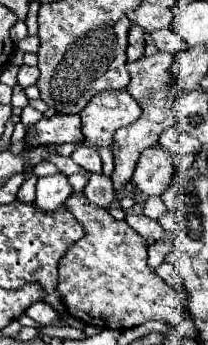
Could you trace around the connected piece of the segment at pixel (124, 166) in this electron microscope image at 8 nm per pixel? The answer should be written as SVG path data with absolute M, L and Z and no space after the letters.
M158 53L154 57L142 57L134 63L128 63L128 73L132 79L130 79L130 85L126 89L136 99L146 99L146 109L142 111L138 121L134 121L132 125L126 125L114 133L114 143L110 145L110 151L114 155L112 181L114 181L116 191L122 189L132 179L140 151L146 147L152 147L158 141L158 135L176 123L176 111L174 111L176 101L170 99L170 89L168 89L170 87L168 71L170 71L172 61L174 61L174 57L170 53Z

